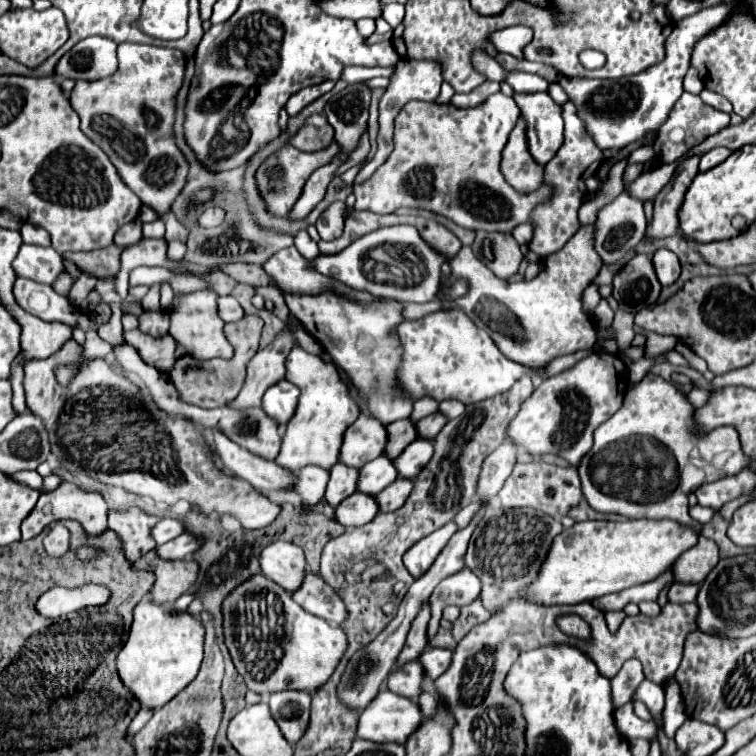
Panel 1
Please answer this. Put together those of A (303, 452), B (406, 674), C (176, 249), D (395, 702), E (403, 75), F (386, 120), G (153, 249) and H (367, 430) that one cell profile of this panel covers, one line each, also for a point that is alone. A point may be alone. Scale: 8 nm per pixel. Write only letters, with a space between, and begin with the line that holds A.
A
B
C
D
E F
G
H

